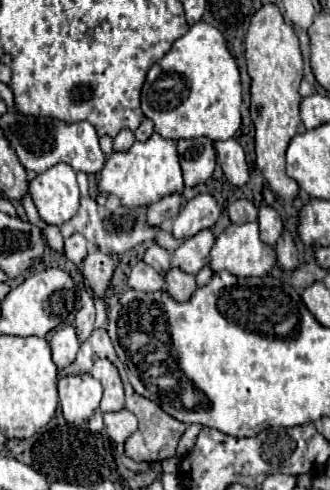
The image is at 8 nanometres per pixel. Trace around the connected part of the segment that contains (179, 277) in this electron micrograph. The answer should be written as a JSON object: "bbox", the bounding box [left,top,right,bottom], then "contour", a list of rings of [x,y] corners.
{"bbox":[166,269,196,301],"contour":[[[170,269],[166,275],[166,291],[176,299],[176,301],[188,301],[190,295],[196,291],[196,281],[192,275],[184,271]]]}

